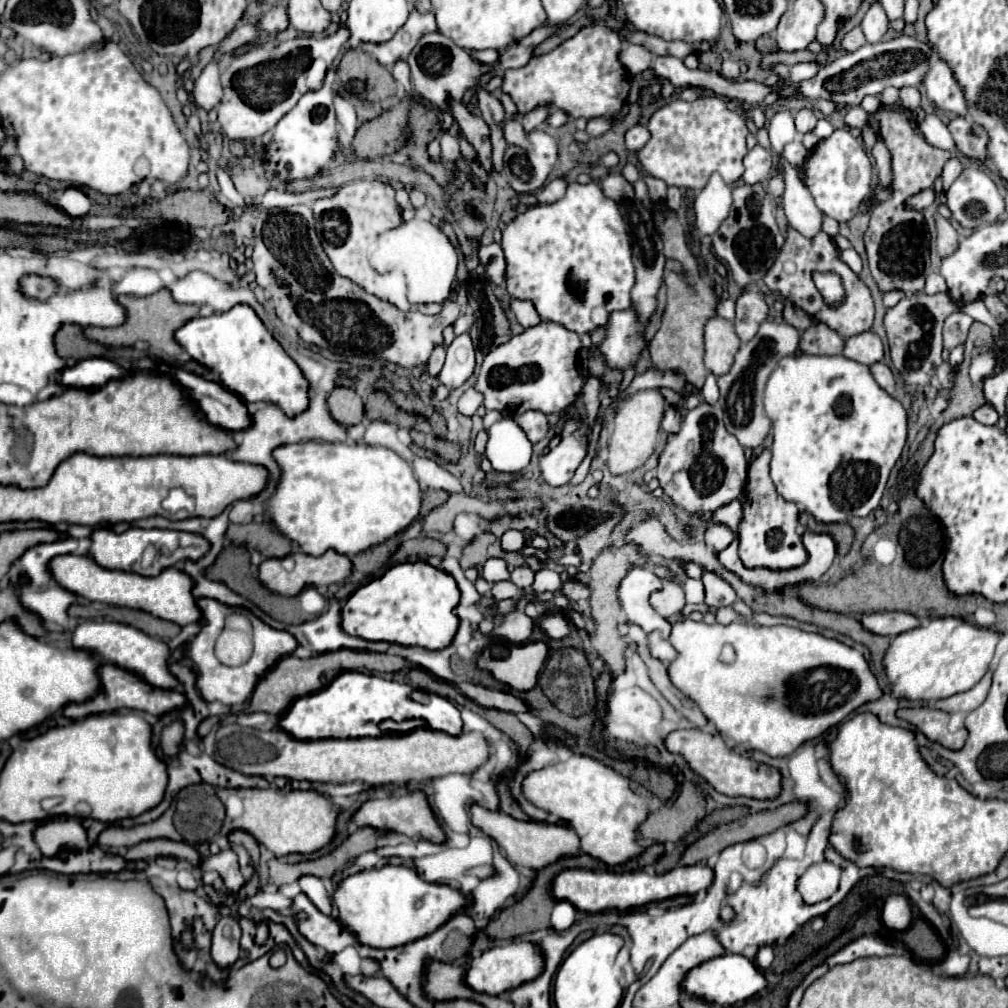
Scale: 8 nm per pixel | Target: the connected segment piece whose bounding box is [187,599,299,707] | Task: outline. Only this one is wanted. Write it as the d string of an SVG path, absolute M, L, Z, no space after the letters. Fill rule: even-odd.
M197 599L197 605L199 605L199 609L203 611L205 623L203 623L199 635L195 635L195 637L189 641L189 647L187 647L187 659L191 661L193 671L199 675L199 677L197 677L197 689L201 691L201 695L203 695L203 699L205 699L207 703L219 701L219 703L223 703L223 705L227 705L227 707L243 705L243 703L251 697L251 693L253 693L255 685L259 683L259 679L261 679L269 669L273 669L279 659L291 655L291 653L297 649L299 643L295 641L295 637L293 637L291 633L287 633L287 631L277 631L277 629L269 627L267 623L263 623L263 621L261 621L259 617L255 617L253 613L249 613L251 623L253 623L253 629L255 629L255 635L253 635L253 641L255 641L253 655L251 655L251 659L249 659L245 665L227 667L227 665L223 665L223 663L215 657L213 647L215 647L215 641L217 641L219 633L223 631L225 617L233 611L233 607L223 605L223 603L215 601L215 599Z

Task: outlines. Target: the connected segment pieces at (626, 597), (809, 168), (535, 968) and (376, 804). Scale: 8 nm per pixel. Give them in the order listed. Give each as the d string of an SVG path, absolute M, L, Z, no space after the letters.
M633 567L619 585L619 601L627 619L639 625L645 633L659 629L669 639L671 623L663 619L649 603L649 595L663 587L661 579L647 567Z
M835 129L831 137L821 139L821 143L809 151L803 165L803 181L809 187L817 207L839 223L849 221L859 213L861 203L871 193L871 175L871 159L867 157L863 145L847 129Z
M513 941L507 945L497 945L471 961L471 969L467 969L467 985L487 995L501 995L505 991L519 987L521 983L537 979L543 973L543 965L543 953L535 943Z
M415 791L403 797L383 797L383 799L369 799L363 803L363 807L355 813L353 823L357 827L375 827L381 831L393 831L393 833L403 833L407 837L423 837L431 843L445 843L445 833L427 801L427 795L423 791Z

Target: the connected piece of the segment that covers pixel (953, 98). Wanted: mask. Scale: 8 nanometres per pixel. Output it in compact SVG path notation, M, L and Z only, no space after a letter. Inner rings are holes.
M935 61L931 65L931 69L923 79L923 85L927 97L937 105L937 109L951 111L955 115L967 113L963 91L959 89L959 85L955 85L955 79L951 77L951 69L947 69L945 61Z

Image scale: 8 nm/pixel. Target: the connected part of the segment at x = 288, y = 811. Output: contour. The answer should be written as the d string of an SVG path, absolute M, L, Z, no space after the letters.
M215 789L215 795L225 803L227 815L223 821L223 833L227 835L233 829L243 829L251 833L261 845L265 845L269 851L273 851L277 857L287 853L315 853L321 847L329 845L335 837L335 823L337 815L341 813L341 807L335 805L329 797L325 797L319 791L289 791L281 793L277 789Z

